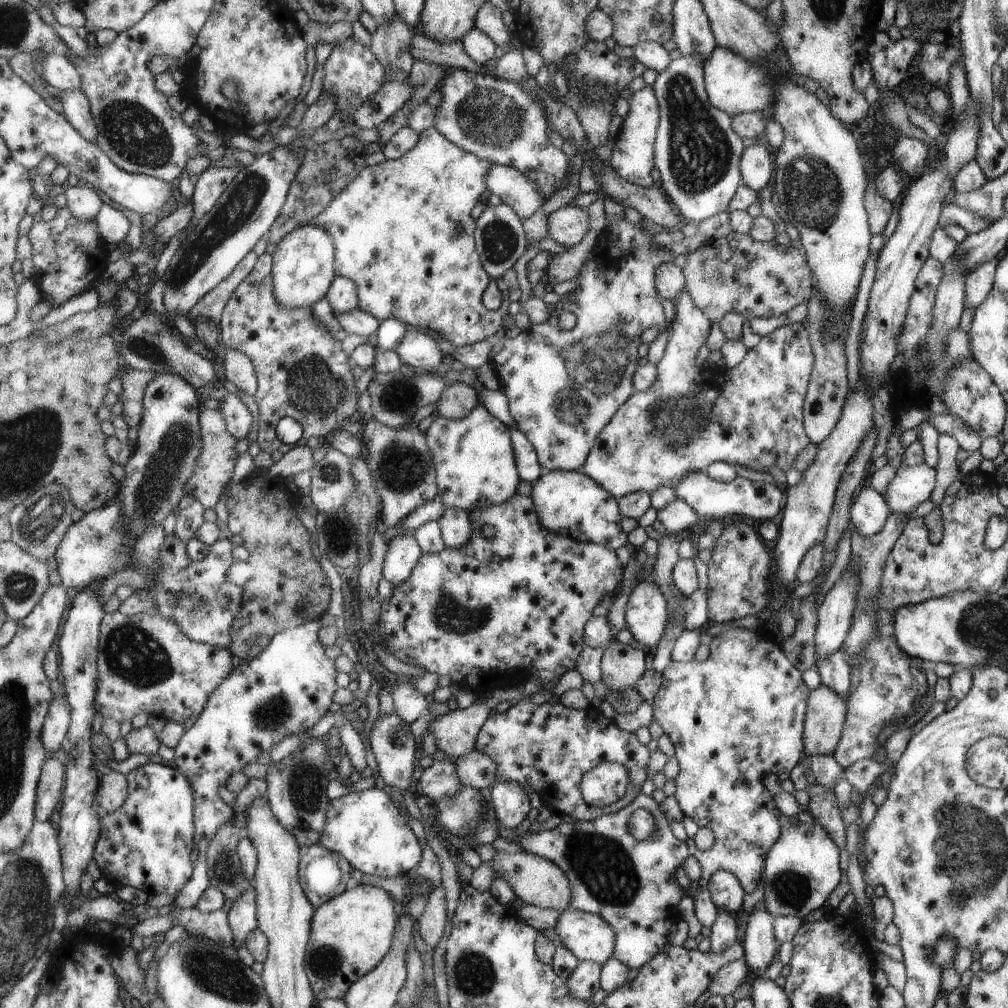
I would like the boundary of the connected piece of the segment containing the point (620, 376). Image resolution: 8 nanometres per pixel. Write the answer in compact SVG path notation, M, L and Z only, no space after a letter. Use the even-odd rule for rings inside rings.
M625 218L617 221L607 220L601 233L597 236L595 244L589 250L577 276L579 278L579 284L575 287L575 290L571 290L565 294L567 297L564 300L559 300L555 303L555 310L552 316L541 322L541 324L530 324L525 330L515 336L514 338L496 337L495 342L491 344L491 350L489 350L488 364L495 371L497 375L498 384L500 390L505 394L508 401L508 410L511 417L515 420L515 427L527 438L527 441L535 450L537 461L545 472L551 470L575 470L578 471L584 463L586 463L586 457L590 454L591 448L594 447L594 441L601 434L601 431L610 421L613 419L615 412L628 399L631 394L631 374L635 370L635 360L637 360L637 346L639 346L639 334L647 328L657 328L659 332L666 328L667 324L663 310L661 307L661 297L659 297L658 290L656 289L655 279L658 268L662 264L671 263L675 256L670 250L667 250L665 246L661 244L653 244L652 236L641 227L641 219L637 223L630 223ZM562 312L570 312L575 315L575 326L569 331L559 330L557 327L557 317Z

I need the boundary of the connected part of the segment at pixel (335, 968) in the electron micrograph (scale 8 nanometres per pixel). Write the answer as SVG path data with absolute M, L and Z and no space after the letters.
M360 883L342 894L333 893L327 902L318 907L311 920L305 972L315 998L343 999L349 987L375 968L390 951L395 931L393 902L381 888Z

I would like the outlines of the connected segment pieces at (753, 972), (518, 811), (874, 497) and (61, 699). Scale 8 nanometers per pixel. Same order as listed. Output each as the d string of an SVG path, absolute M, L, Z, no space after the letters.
M759 901L746 922L744 941L741 945L745 950L743 960L749 968L749 976L764 975L766 968L776 960L779 942L774 937L773 921L774 916L764 907L764 901Z
M495 781L485 792L496 820L505 828L516 828L530 811L529 798L521 784Z
M863 487L850 504L850 523L861 536L871 536L883 528L889 516L885 499L874 489Z
M65 694L55 695L54 700L51 700L50 712L42 733L43 744L49 755L57 750L63 751L63 742L70 727L71 706Z

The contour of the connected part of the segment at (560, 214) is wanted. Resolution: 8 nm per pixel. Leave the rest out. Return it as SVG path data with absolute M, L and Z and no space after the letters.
M569 204L557 208L547 216L547 236L563 246L570 248L583 238L589 228L585 207Z

